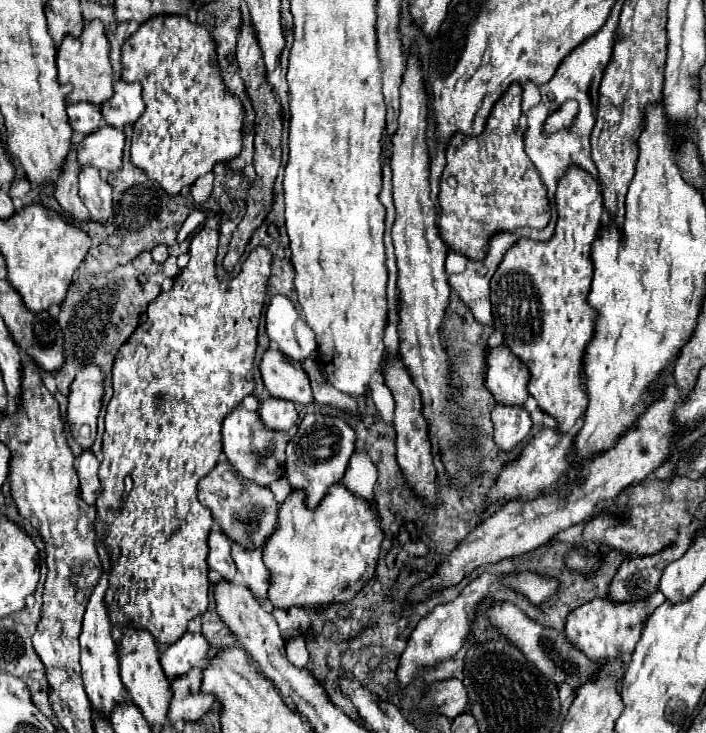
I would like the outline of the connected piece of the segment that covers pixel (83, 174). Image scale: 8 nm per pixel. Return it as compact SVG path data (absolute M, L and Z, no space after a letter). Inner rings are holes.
M83 166L79 172L79 196L93 220L107 220L111 216L111 186L101 178L93 166Z

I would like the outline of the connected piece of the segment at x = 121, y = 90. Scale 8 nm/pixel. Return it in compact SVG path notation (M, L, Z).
M115 82L113 84L113 96L101 104L101 114L105 124L123 128L127 124L133 124L145 110L145 104L141 100L141 84L127 84L127 82Z

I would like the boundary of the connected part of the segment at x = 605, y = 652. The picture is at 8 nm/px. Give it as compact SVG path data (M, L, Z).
M653 592L651 596L647 596L645 600L639 602L623 602L617 604L609 598L595 598L579 608L575 608L569 616L567 616L567 624L565 624L565 636L581 650L585 652L585 656L591 656L591 660L607 660L611 656L613 650L619 650L621 654L631 654L639 634L641 634L641 624L647 620L647 616L665 602L665 598L661 596L661 592Z

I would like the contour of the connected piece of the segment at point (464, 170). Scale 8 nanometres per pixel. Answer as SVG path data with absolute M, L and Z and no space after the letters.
M511 86L493 108L485 132L479 138L457 134L449 140L447 166L441 176L441 192L439 192L441 238L451 250L463 252L469 260L483 260L489 250L489 240L495 234L515 232L517 228L523 226L545 228L551 218L545 184L523 148L523 130L519 126L519 118L521 118L521 86Z

